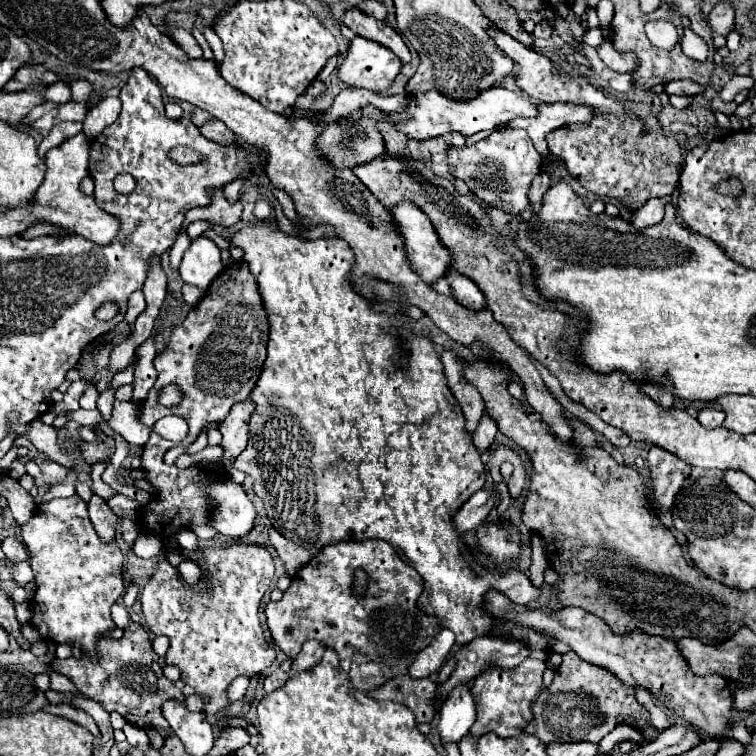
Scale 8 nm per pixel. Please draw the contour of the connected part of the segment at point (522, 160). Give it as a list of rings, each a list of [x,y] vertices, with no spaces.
[[[501,128],[501,132],[495,130],[495,134],[487,136],[485,140],[473,146],[463,146],[463,148],[453,146],[447,150],[447,160],[453,178],[463,180],[467,188],[485,204],[517,216],[523,212],[531,212],[527,192],[531,180],[539,174],[541,156],[535,150],[531,138],[525,134],[525,130]]]

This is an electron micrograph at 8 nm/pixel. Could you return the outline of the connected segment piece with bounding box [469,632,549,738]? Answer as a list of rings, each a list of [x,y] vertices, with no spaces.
[[[513,632],[511,638],[527,640],[531,654],[513,670],[489,668],[473,682],[471,694],[475,700],[475,708],[477,708],[477,720],[469,730],[471,736],[481,736],[481,734],[489,734],[489,732],[497,734],[499,738],[517,736],[523,732],[523,726],[531,720],[533,700],[537,696],[537,690],[541,690],[541,686],[543,686],[541,676],[543,676],[543,670],[547,668],[545,660],[549,654],[549,646],[547,646],[545,638],[535,632]]]

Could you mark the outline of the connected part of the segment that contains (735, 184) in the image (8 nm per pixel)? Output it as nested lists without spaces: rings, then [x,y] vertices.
[[[737,178],[723,180],[721,186],[719,186],[719,192],[721,194],[727,194],[727,196],[739,196],[741,194],[741,182]]]

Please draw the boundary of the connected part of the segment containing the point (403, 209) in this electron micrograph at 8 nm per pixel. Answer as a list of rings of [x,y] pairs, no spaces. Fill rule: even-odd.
[[[403,200],[401,204],[397,204],[393,210],[389,210],[389,214],[391,214],[391,220],[399,226],[399,232],[405,240],[405,252],[407,252],[411,270],[415,274],[419,274],[427,284],[431,284],[437,278],[443,278],[445,270],[449,268],[449,252],[445,248],[441,248],[437,232],[433,230],[427,214],[409,200]]]

